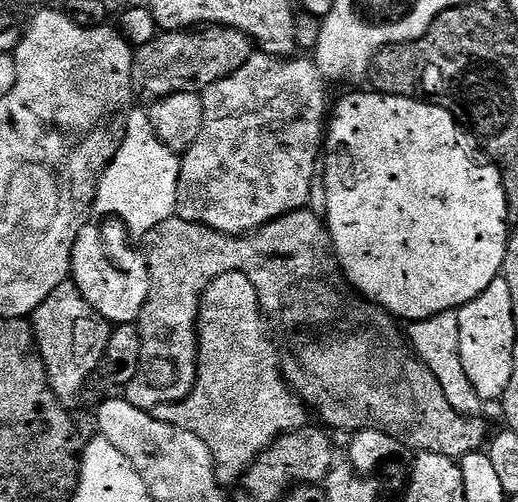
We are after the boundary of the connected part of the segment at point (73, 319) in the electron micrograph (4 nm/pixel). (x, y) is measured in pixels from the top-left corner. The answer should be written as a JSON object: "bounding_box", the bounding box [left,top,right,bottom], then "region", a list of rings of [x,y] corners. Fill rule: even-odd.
{"bounding_box":[31,279,111,403],"region":[[[69,279],[62,280],[61,285],[55,287],[55,291],[51,291],[51,295],[47,295],[47,299],[39,302],[34,308],[31,324],[33,334],[37,336],[37,352],[40,353],[45,364],[53,394],[63,403],[70,403],[69,401],[75,400],[80,395],[81,388],[85,385],[85,373],[92,371],[93,361],[104,362],[105,348],[109,342],[111,326],[108,321],[104,321],[93,310],[91,303],[87,303],[87,299],[83,299],[83,295],[77,290],[77,286]]]}

